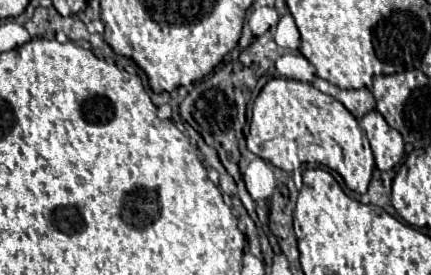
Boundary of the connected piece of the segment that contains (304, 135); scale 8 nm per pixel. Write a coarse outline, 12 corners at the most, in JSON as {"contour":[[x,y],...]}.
{"contour":[[271,79],[247,147],[271,165],[337,171],[367,193],[357,119],[311,83]]}

